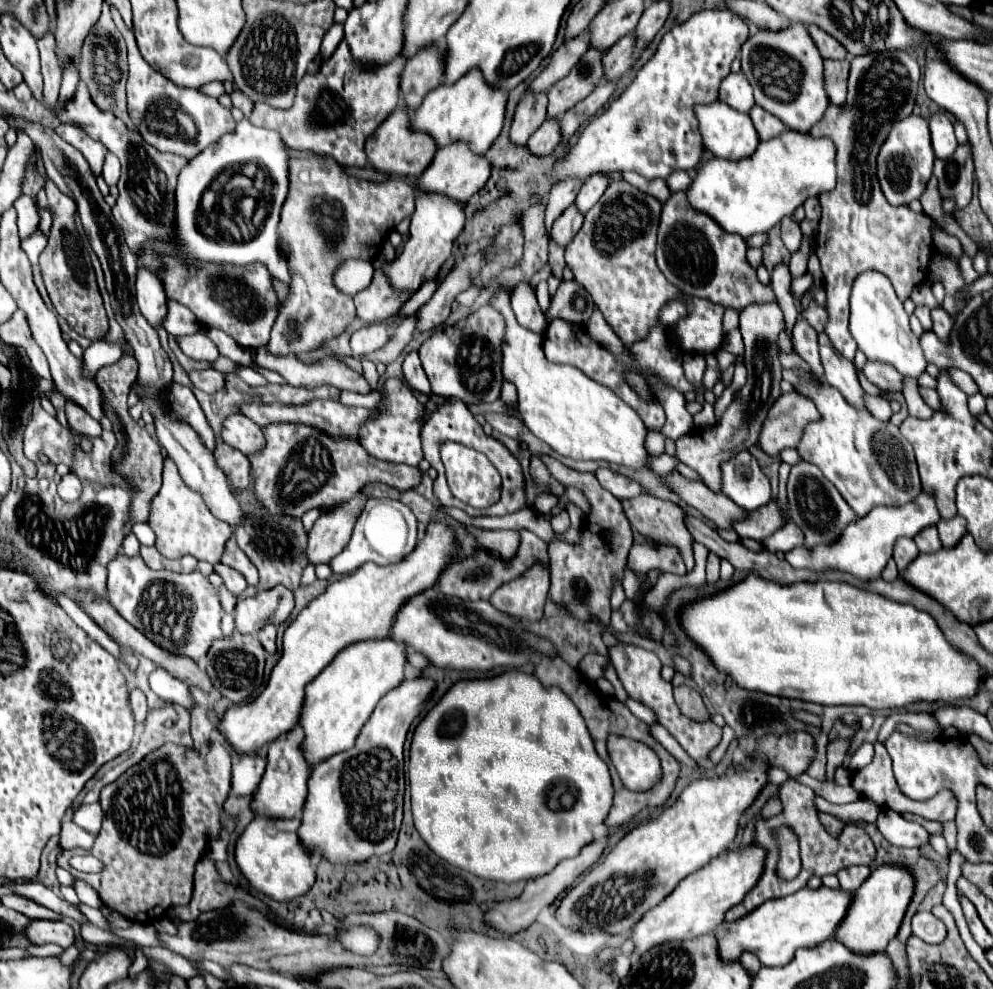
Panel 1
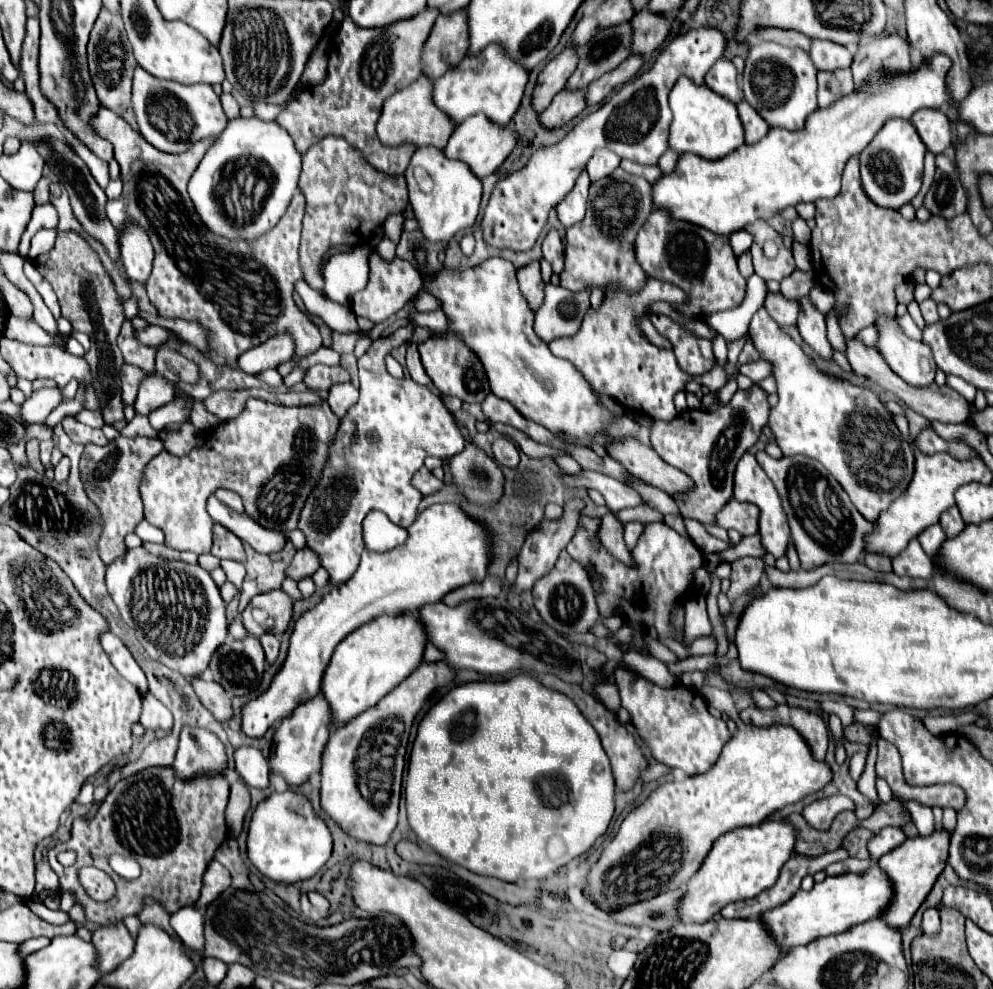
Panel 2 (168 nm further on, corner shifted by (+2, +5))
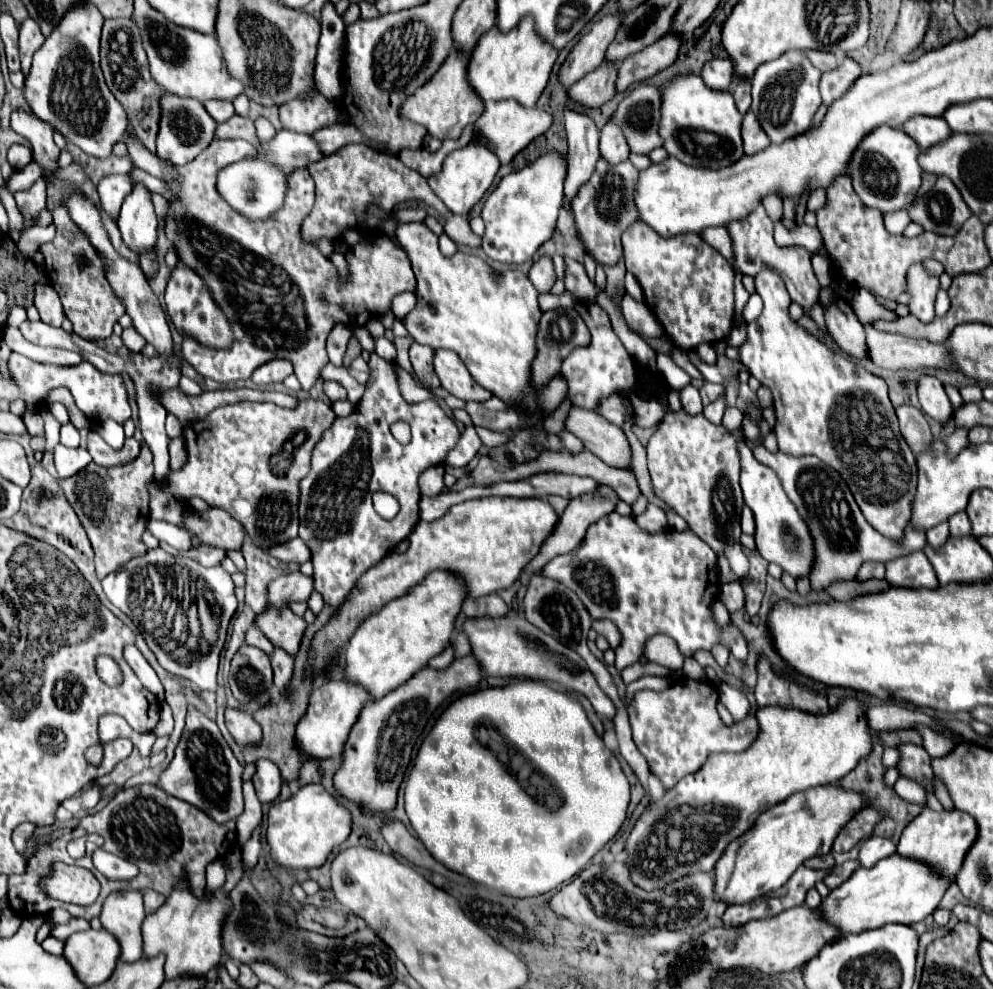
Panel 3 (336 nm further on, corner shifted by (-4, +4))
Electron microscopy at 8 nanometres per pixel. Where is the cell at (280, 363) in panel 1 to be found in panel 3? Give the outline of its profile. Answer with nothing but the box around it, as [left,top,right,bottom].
[325,381,347,401]

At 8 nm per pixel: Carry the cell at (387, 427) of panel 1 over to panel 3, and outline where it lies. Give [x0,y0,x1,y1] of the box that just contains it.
[299,355,459,609]

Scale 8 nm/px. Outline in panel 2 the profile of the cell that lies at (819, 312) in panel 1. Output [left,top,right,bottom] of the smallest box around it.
[651,384,771,524]

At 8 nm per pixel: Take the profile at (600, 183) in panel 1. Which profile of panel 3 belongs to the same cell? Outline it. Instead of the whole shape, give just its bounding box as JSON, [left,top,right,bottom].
[599,121,629,165]

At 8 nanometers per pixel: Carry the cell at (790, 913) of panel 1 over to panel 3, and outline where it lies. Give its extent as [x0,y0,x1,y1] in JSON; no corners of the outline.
[817,853,955,933]

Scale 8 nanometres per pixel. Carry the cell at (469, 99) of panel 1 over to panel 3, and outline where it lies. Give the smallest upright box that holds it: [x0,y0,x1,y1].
[467,17,559,107]

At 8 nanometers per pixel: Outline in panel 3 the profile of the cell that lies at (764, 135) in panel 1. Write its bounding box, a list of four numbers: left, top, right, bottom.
[741,111,771,155]

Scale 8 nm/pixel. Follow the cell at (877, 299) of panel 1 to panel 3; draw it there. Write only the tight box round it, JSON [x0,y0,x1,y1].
[917,375,955,427]

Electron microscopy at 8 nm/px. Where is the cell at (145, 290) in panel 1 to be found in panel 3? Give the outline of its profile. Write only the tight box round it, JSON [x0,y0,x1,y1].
[117,183,157,253]

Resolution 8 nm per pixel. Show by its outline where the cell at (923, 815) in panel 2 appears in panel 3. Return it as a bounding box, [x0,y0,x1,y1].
[895,777,925,807]

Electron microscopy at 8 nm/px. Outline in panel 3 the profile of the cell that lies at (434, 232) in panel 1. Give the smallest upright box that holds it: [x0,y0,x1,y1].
[429,141,501,215]

